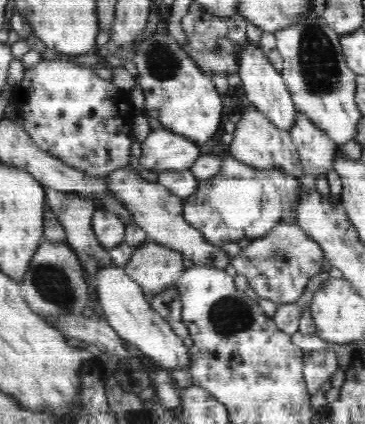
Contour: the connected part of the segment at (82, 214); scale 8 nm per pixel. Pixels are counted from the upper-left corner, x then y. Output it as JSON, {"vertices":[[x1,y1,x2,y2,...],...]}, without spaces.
{"vertices":[[45,188,46,207,51,210,66,231,66,242,83,256,95,256,101,264,113,266,109,249,101,246,93,231,93,216,99,208,89,198,79,194,61,193]]}

